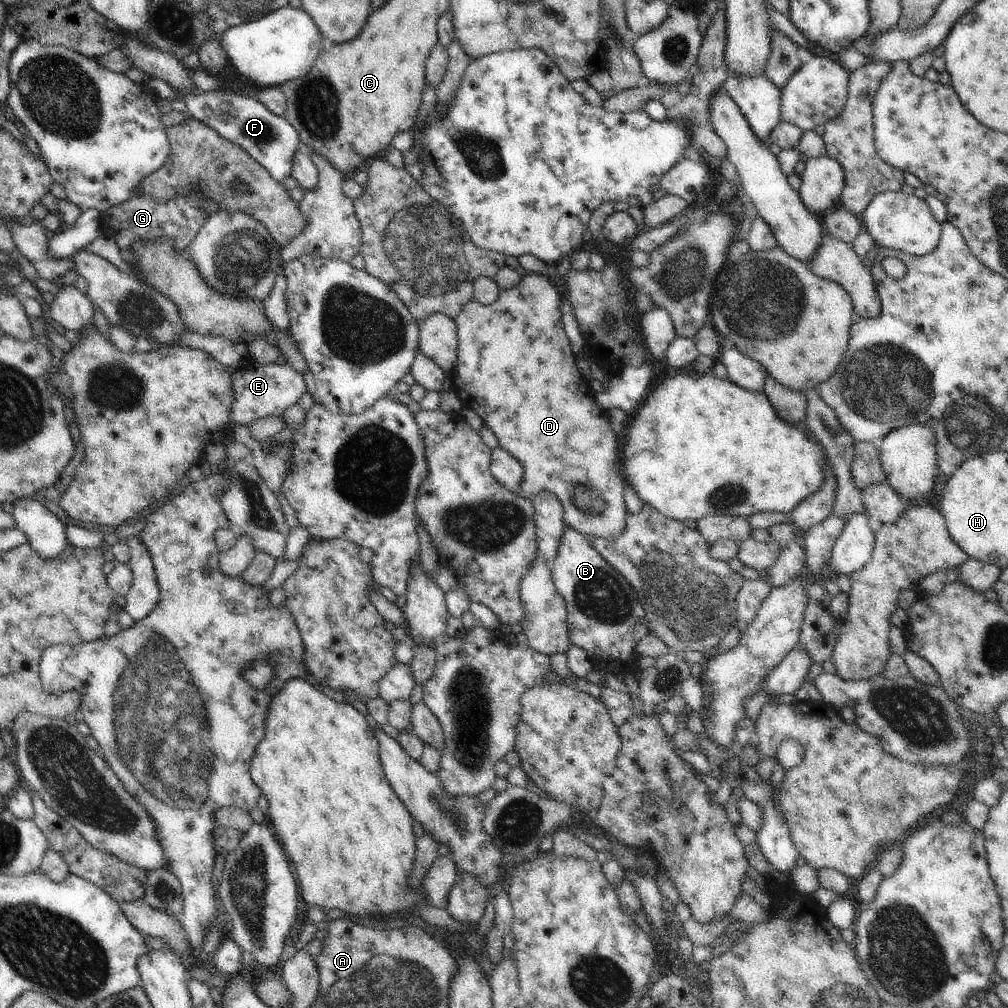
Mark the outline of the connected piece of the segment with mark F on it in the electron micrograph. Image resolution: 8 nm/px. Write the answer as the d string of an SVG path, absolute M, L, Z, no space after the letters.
M212 91L183 98L192 117L208 125L221 137L240 145L255 161L258 161L274 180L282 183L291 176L296 153L301 144L298 131L284 116L270 112L265 104L252 96L241 93Z

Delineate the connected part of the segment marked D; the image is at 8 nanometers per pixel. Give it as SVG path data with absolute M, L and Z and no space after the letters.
M523 271L521 281L511 289L500 292L499 298L491 305L480 304L476 299L468 301L460 314L455 318L457 324L459 351L457 365L452 372L453 388L463 404L472 409L482 419L486 428L490 428L498 439L499 446L508 451L524 467L522 495L525 498L533 497L542 491L550 491L556 495L564 507L563 521L567 528L572 527L583 535L593 537L613 538L619 537L627 524L627 508L623 497L625 484L621 474L622 462L618 456L618 440L616 433L610 427L608 411L600 409L594 403L595 391L589 381L576 367L576 355L571 351L571 344L561 323L561 296L548 276L542 273L528 273Z

